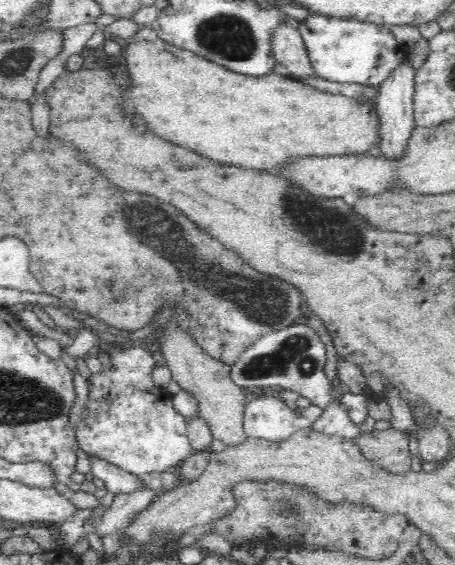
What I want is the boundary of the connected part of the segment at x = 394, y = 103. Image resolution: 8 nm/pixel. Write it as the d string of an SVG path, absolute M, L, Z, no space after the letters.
M408 60L401 62L393 73L389 74L378 86L376 96L375 112L378 114L377 133L380 138L380 151L387 158L396 157L407 146L407 140L411 136L411 130L416 124L413 117L413 95L416 70L409 64Z

